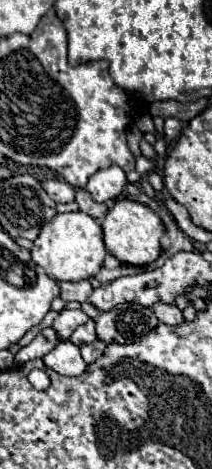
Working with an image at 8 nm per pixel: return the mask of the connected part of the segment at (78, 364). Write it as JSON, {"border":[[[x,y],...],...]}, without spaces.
{"border":[[[69,341],[59,343],[49,355],[43,357],[43,361],[49,369],[57,371],[59,375],[81,375],[87,369],[87,363],[83,361],[79,347]]]}

